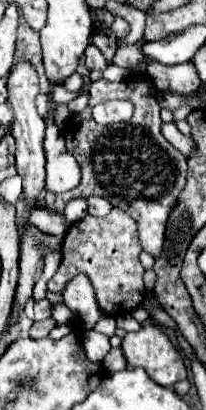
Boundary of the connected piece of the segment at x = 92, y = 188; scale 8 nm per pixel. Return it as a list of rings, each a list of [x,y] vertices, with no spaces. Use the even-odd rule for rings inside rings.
[[[128,79],[124,83],[110,81],[94,81],[88,89],[90,101],[84,111],[72,115],[64,127],[64,139],[68,151],[76,157],[82,179],[80,185],[72,191],[60,193],[56,197],[44,197],[44,205],[48,209],[62,211],[64,203],[72,197],[90,197],[98,195],[112,203],[112,207],[120,207],[138,223],[140,245],[152,257],[160,257],[164,247],[164,233],[168,223],[168,213],[174,209],[178,201],[178,193],[184,189],[188,165],[186,157],[166,141],[160,131],[160,103],[156,95],[152,95],[152,87],[146,79]],[[108,99],[128,99],[134,103],[134,115],[126,123],[118,125],[98,125],[92,121],[92,107],[104,103]]]

